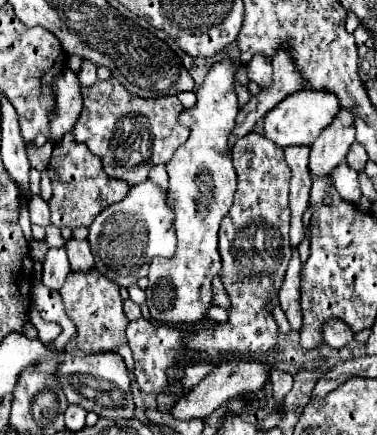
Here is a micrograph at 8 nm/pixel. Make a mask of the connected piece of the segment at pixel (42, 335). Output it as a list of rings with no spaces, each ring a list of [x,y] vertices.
[[[32,307],[32,325],[38,329],[38,339],[42,341],[42,343],[50,343],[50,341],[54,341],[56,337],[58,337],[58,333],[60,333],[60,325],[58,323],[48,323],[48,321],[44,321],[40,315],[38,315],[38,311],[36,311],[36,307]]]

